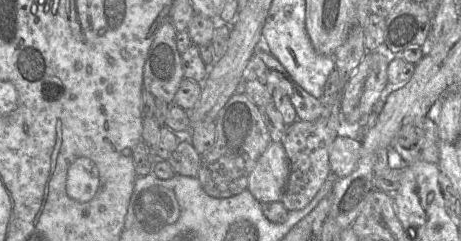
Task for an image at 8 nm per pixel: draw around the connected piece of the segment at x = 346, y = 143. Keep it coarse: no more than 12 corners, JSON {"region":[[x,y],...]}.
{"region":[[336,137],[329,149],[331,172],[350,175],[362,142]]}

